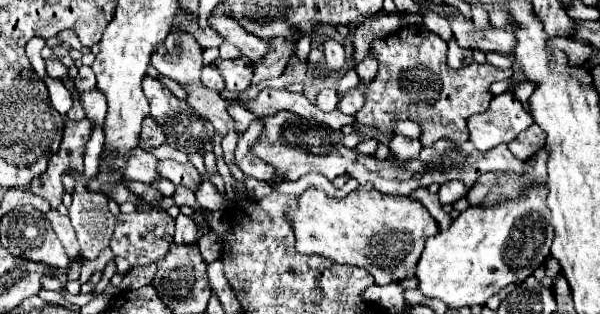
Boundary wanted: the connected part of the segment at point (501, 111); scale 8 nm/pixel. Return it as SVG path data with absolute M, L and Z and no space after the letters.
M506 91L492 99L488 111L468 119L468 141L478 151L488 151L500 143L510 143L528 125L532 125L528 111L512 91Z

